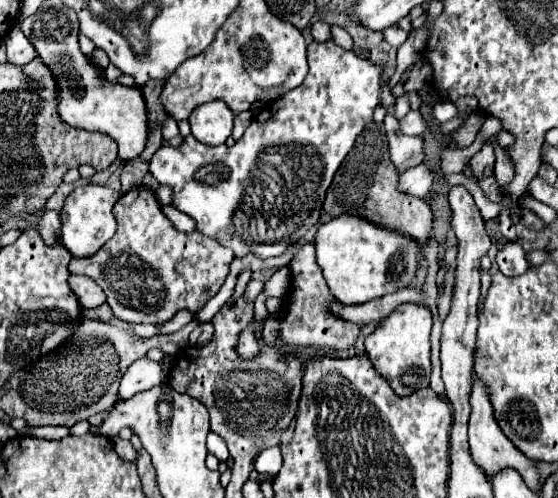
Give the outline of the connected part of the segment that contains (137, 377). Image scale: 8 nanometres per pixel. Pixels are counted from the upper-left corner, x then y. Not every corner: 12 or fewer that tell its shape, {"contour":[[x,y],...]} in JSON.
{"contour":[[139,359],[121,377],[119,399],[163,383],[159,363]]}

